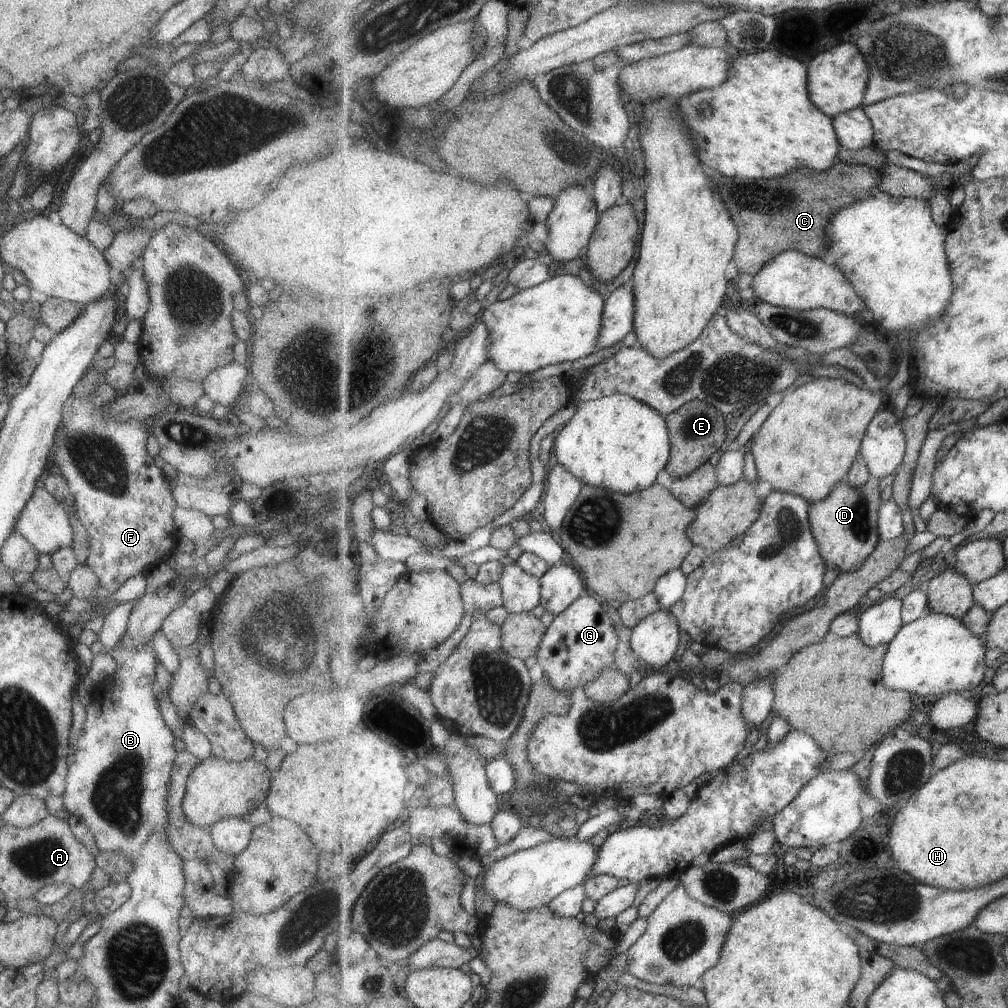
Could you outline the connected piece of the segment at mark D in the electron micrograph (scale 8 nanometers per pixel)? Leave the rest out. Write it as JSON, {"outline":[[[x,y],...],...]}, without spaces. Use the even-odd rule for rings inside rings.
{"outline":[[[876,476],[859,488],[844,479],[835,485],[834,491],[825,500],[810,503],[812,531],[828,568],[838,569],[840,573],[856,571],[878,547],[881,541],[878,520],[885,504],[879,484],[881,480]]]}

